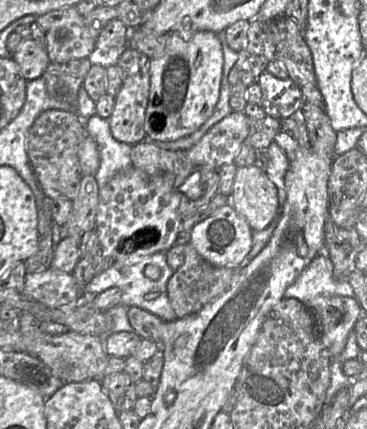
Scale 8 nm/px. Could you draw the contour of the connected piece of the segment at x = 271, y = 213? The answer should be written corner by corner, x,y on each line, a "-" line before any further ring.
260,163
237,169
229,203
247,221
252,231
260,231
267,228
278,218
281,211
278,190

